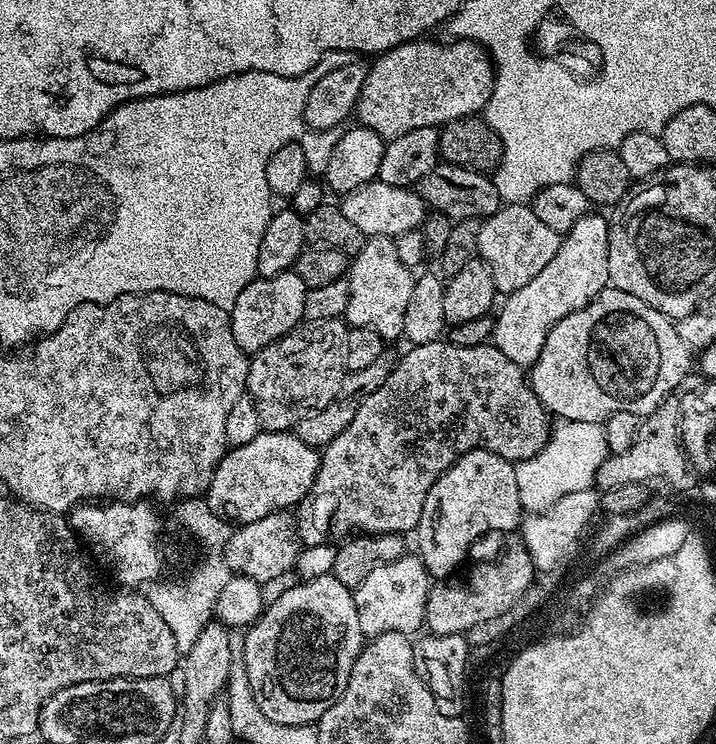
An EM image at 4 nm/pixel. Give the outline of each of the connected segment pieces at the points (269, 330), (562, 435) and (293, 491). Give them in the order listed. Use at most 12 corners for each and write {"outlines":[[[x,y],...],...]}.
{"outlines":[[[295,270],[252,278],[230,310],[245,354],[301,327]],[[557,419],[515,463],[520,507],[591,487],[610,455],[601,423]],[[295,431],[229,447],[206,499],[239,526],[295,509],[320,452]]]}

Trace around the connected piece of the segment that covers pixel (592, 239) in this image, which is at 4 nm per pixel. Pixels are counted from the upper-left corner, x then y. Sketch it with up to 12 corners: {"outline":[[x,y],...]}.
{"outline":[[589,214],[503,297],[491,343],[535,364],[546,334],[608,283],[608,220]]}

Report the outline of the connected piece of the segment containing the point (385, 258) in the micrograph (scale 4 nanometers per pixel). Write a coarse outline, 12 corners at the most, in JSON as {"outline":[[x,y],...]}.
{"outline":[[392,237],[351,257],[343,319],[385,342],[404,335],[413,269]]}

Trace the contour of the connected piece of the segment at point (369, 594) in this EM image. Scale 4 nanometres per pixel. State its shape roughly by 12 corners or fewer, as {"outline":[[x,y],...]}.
{"outline":[[419,555],[370,570],[354,589],[365,637],[416,634],[429,615]]}

